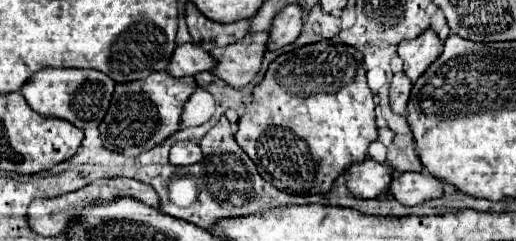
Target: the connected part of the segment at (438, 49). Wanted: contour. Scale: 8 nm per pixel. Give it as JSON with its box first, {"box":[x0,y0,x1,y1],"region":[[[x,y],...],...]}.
{"box":[398,28,442,82],"region":[[[428,28],[422,36],[414,40],[402,40],[398,44],[398,56],[404,62],[404,74],[416,82],[418,76],[424,74],[424,70],[442,54],[442,42],[438,34]]]}

